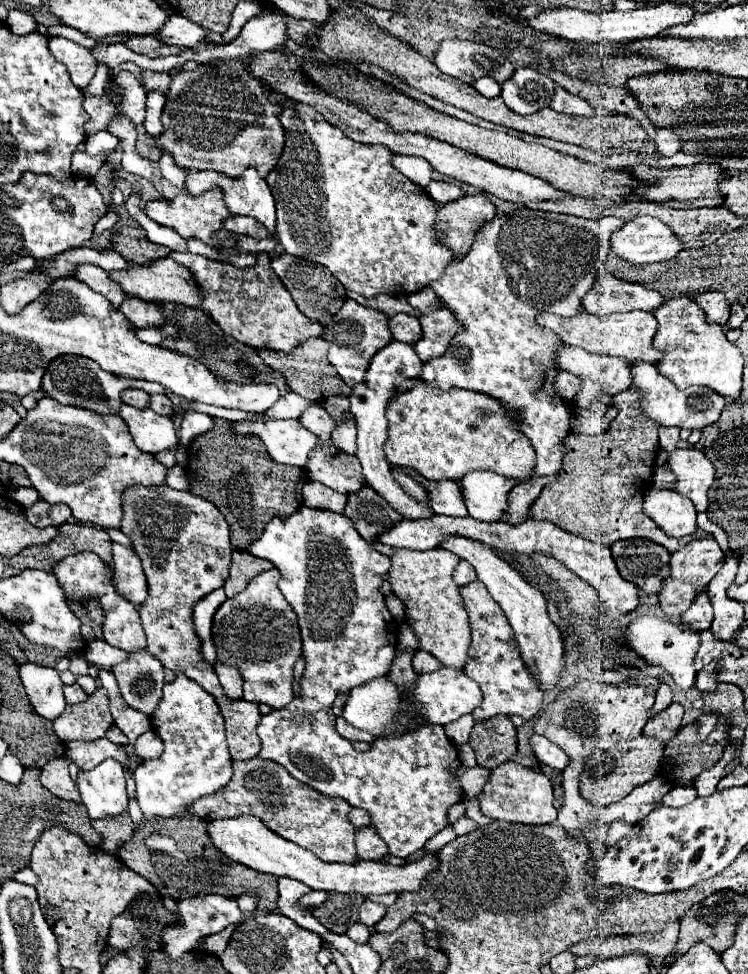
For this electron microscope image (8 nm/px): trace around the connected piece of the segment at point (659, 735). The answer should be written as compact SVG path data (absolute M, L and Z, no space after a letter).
M671 704L665 712L661 712L659 716L651 718L645 728L643 734L651 736L655 740L659 740L659 744L667 746L671 742L671 738L681 730L681 720L683 720L683 706L681 704Z

